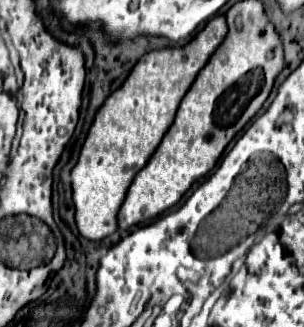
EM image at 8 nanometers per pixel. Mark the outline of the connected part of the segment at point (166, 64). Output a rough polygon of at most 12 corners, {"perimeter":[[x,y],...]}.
{"perimeter":[[214,16],[108,96],[72,168],[78,232],[102,240],[180,100],[224,42]]}

